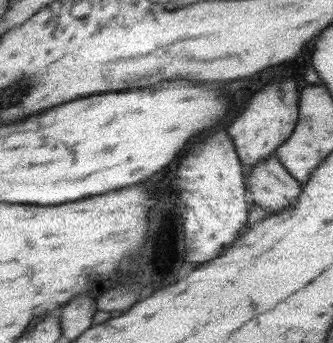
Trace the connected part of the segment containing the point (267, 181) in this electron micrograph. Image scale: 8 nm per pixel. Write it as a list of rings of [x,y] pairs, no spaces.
[[[272,155],[263,157],[258,164],[255,164],[244,175],[248,179],[246,190],[252,193],[253,202],[264,208],[269,214],[277,214],[277,212],[286,210],[302,192],[302,184],[292,178],[280,164],[280,161]]]

